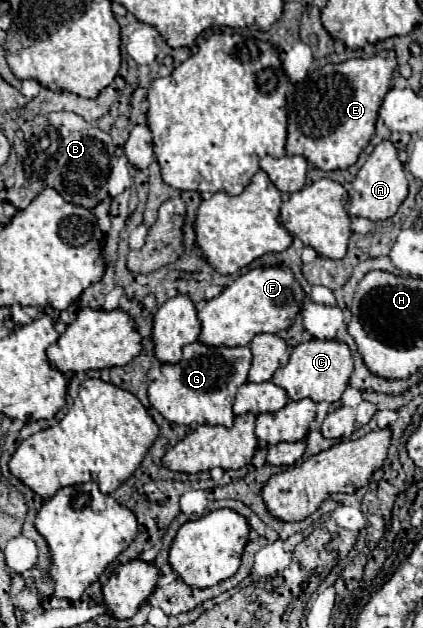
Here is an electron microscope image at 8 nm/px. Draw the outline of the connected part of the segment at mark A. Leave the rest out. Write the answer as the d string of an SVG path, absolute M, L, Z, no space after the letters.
M381 142L375 146L363 168L357 172L355 180L351 182L349 188L349 200L347 200L347 214L351 218L367 218L371 222L377 220L387 220L391 218L403 200L407 198L407 178L403 164L397 158L397 150L391 142Z

